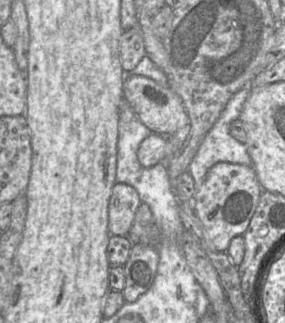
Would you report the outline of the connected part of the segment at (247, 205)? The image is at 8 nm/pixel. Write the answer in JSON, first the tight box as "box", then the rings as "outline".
{"box":[193,162,262,252],"outline":[[[225,162],[212,166],[201,186],[195,189],[193,198],[193,209],[202,224],[207,244],[218,252],[226,252],[230,241],[247,229],[262,192],[252,166]]]}

